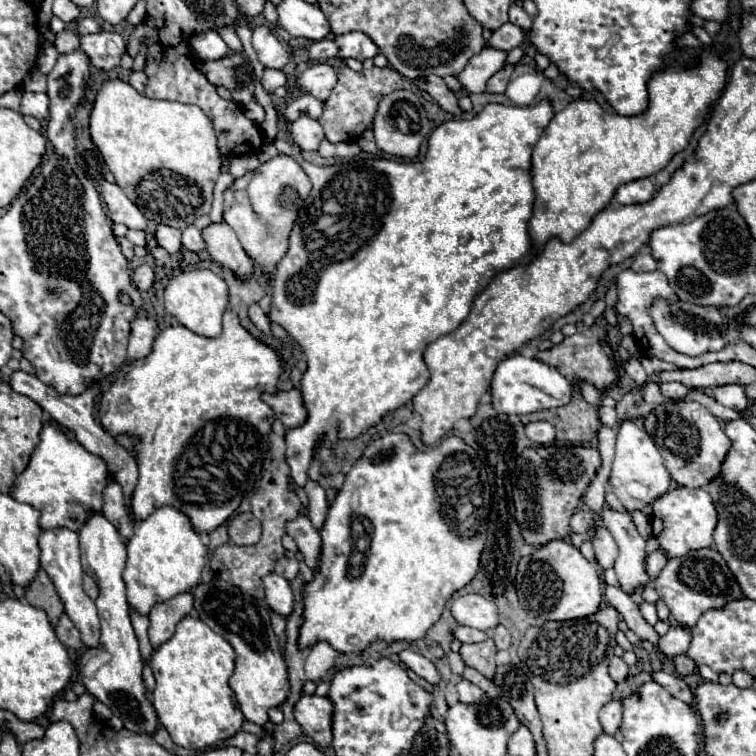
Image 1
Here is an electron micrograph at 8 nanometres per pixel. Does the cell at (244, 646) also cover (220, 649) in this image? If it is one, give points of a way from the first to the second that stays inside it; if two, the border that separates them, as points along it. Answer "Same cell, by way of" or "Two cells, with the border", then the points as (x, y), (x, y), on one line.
Two cells, with the border (197, 618), (205, 622), (211, 630), (223, 636), (231, 644), (233, 650), (235, 650), (234, 672), (229, 678), (229, 686), (232, 688)

